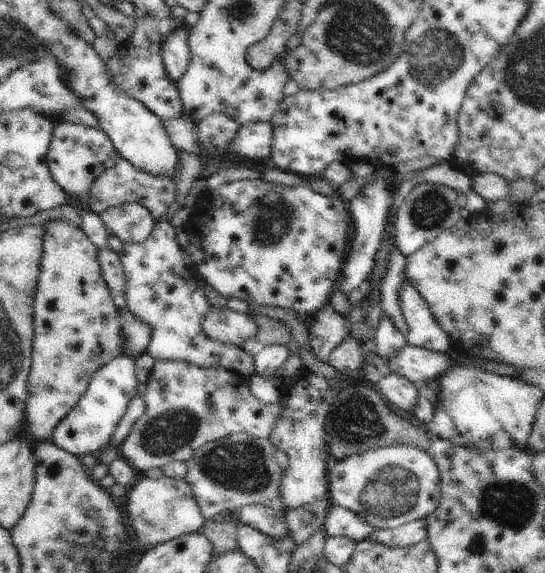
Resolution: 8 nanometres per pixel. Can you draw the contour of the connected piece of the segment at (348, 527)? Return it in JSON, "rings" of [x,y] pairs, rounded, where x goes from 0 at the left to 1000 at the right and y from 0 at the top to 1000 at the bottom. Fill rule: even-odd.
{"rings":[[[606,878],[593,923],[600,928],[602,937],[639,935],[657,949],[677,939],[677,932],[694,921],[675,914],[657,897],[618,880]]]}

